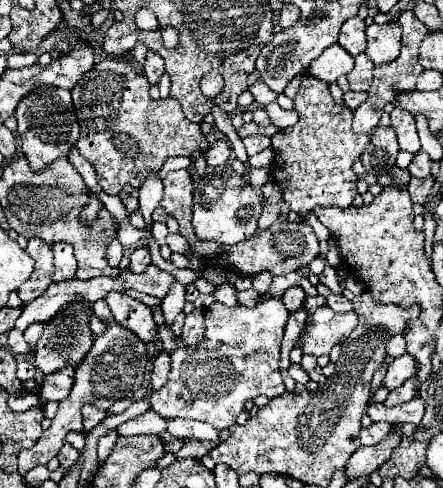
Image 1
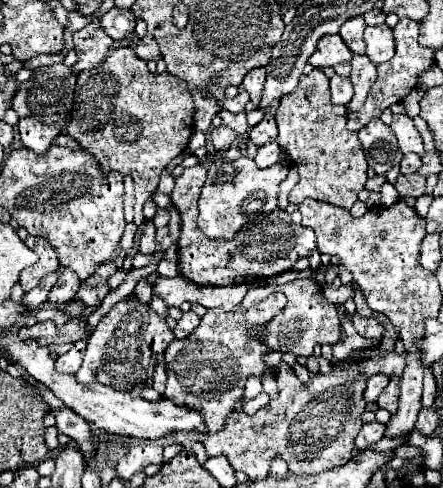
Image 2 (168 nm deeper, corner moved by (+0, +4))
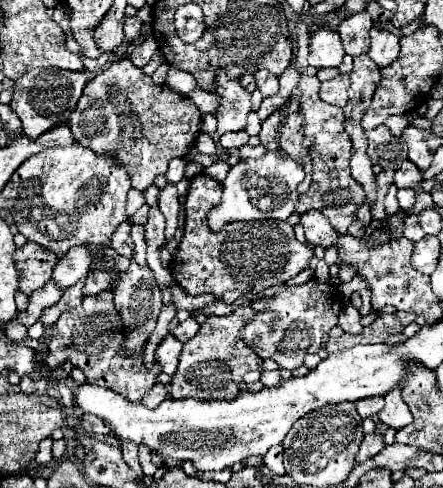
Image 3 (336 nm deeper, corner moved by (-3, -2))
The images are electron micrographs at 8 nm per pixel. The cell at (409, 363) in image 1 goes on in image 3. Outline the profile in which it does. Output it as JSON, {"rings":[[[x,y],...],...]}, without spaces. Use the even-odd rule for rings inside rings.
{"rings":[[[367,397],[367,399],[361,399],[355,403],[357,407],[357,413],[365,419],[365,417],[371,417],[371,415],[377,415],[383,407],[383,397]]]}

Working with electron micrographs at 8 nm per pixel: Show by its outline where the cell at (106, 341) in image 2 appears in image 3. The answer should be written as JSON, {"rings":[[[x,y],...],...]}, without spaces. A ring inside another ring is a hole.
{"rings":[[[131,263],[131,267],[125,273],[121,273],[121,277],[119,277],[113,303],[121,315],[121,321],[123,321],[123,339],[125,339],[123,345],[125,345],[125,349],[131,349],[137,353],[143,347],[143,343],[147,341],[147,337],[151,335],[151,331],[155,329],[157,317],[163,307],[161,305],[161,291],[151,275],[151,269]]]}

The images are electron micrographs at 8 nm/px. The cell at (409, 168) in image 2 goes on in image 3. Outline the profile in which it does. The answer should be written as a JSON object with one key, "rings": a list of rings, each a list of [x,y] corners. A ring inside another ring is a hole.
{"rings":[[[403,161],[403,165],[395,171],[395,185],[397,187],[417,187],[417,183],[423,179],[423,171],[411,161]]]}

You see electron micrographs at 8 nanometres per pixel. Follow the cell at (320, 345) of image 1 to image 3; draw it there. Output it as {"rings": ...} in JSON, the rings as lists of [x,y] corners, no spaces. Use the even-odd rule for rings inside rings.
{"rings":[[[307,281],[303,285],[283,287],[277,295],[267,297],[263,301],[253,303],[257,311],[263,307],[271,307],[271,311],[263,311],[263,315],[255,315],[251,323],[247,323],[241,331],[243,341],[261,357],[273,359],[281,369],[297,369],[303,365],[303,357],[309,353],[317,353],[323,343],[323,335],[329,333],[337,325],[337,315],[341,311],[341,299],[337,289],[331,283]]]}

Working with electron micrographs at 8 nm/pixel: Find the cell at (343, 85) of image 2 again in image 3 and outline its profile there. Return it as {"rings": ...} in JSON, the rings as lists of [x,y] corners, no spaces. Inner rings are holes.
{"rings":[[[337,75],[331,81],[321,83],[321,99],[335,107],[345,107],[347,103],[347,89],[349,89],[349,75]]]}

